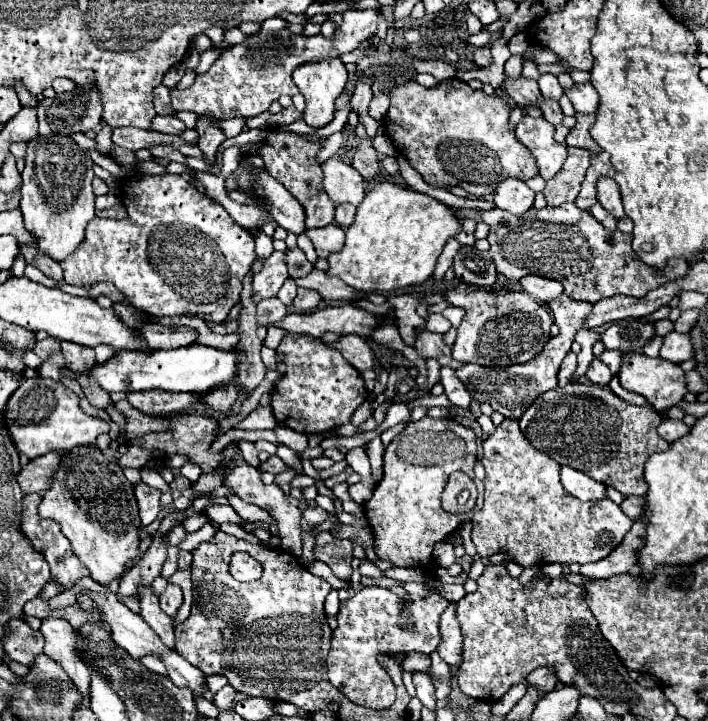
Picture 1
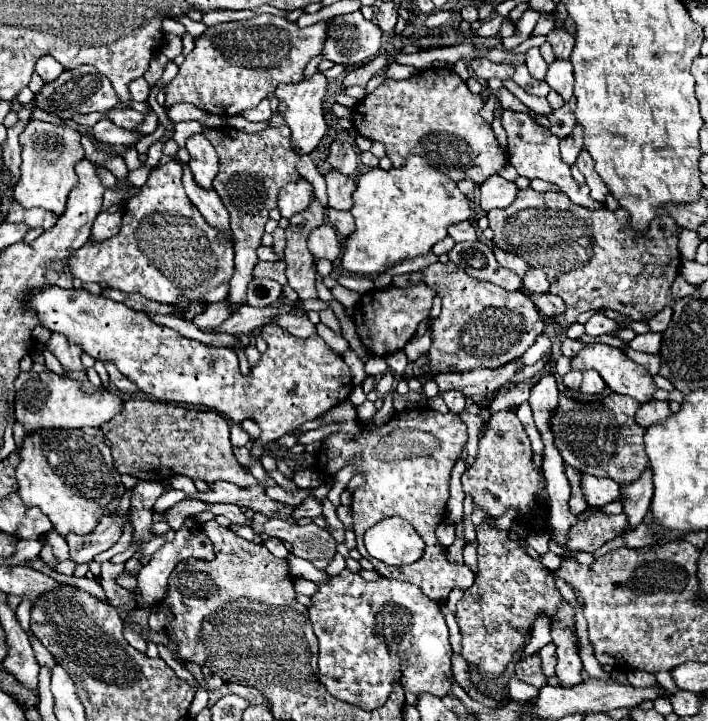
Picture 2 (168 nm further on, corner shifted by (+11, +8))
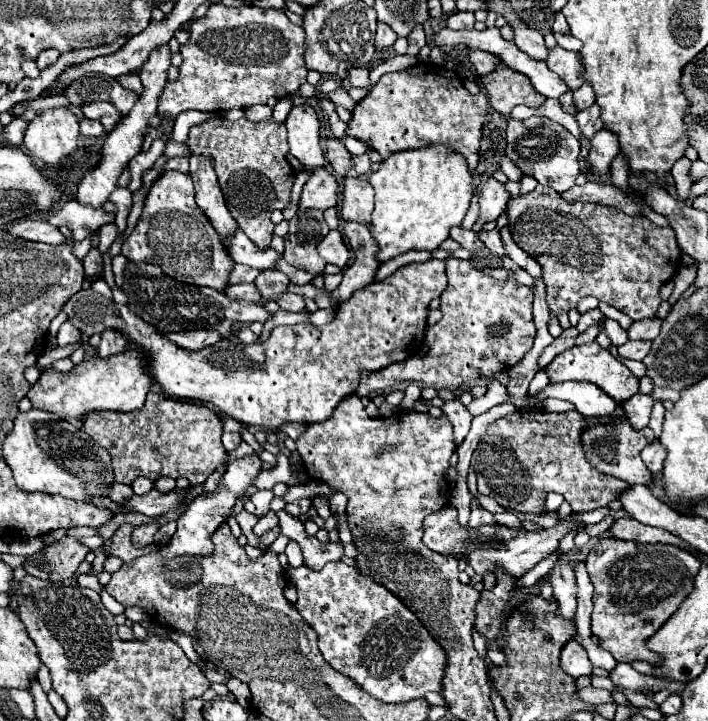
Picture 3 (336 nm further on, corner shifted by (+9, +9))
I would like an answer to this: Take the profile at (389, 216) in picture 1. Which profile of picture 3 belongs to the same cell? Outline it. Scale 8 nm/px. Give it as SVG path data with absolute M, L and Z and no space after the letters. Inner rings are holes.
M443 145L399 151L385 159L379 171L371 173L375 209L369 229L379 245L377 261L385 263L407 251L433 251L449 237L451 227L461 225L475 185L465 159L447 151Z

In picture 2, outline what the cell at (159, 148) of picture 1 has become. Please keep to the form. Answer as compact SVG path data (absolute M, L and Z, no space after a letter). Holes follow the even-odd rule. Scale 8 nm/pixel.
M185 164L185 172L183 172L183 186L185 186L189 200L197 206L197 210L207 220L207 224L219 232L225 232L227 238L233 240L233 232L229 226L229 212L223 206L219 194L215 190L201 190L201 186L197 186L193 182L193 174L189 174L187 164Z

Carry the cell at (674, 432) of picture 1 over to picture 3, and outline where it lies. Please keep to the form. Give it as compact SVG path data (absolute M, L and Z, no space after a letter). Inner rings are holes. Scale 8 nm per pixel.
M635 395L631 397L629 401L623 401L623 411L625 415L629 417L629 423L635 427L635 429L643 429L649 425L649 419L651 419L651 409L655 405L655 399L651 395Z

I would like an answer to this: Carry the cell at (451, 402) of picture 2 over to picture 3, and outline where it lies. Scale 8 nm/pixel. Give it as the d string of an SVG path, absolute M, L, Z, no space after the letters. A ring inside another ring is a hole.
M459 397L447 401L447 403L441 407L441 411L449 417L449 421L451 421L453 429L455 429L455 443L461 445L463 439L465 439L465 435L467 435L469 429L471 429L473 415L467 411L467 407L461 403Z

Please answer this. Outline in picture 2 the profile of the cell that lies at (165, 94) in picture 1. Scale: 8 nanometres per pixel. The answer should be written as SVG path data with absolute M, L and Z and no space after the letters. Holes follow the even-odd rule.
M137 78L129 84L129 94L135 102L145 102L149 98L149 86L145 82L145 78Z

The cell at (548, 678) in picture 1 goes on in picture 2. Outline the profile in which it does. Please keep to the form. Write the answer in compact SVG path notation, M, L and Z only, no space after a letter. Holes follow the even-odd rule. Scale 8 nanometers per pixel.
M549 642L547 646L543 646L539 650L539 656L543 660L543 672L545 672L545 676L553 676L555 674L555 666L557 666L557 654L555 654L555 650L557 650L557 646L553 642Z

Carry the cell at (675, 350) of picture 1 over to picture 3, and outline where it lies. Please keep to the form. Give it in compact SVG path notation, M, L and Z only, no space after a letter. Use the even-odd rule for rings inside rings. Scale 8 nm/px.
M629 339L621 347L617 347L617 351L619 351L621 357L637 359L637 361L641 361L649 353L649 349L651 349L651 341L643 341L643 339L639 339L639 341L631 341Z

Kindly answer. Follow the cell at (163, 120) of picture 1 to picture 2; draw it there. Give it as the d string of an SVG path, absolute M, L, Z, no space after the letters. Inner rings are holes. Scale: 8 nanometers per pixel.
M113 108L107 112L107 118L119 126L119 128L125 128L125 130L131 130L131 128L137 128L137 124L143 122L143 114L141 112L135 112L131 108Z

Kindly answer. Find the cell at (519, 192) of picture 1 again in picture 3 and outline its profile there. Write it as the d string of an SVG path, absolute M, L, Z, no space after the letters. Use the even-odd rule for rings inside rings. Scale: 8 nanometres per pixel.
M489 179L483 187L481 187L481 197L479 197L479 219L475 223L475 231L481 231L483 223L487 221L497 221L497 217L505 211L505 203L509 199L509 193L505 189L503 183L499 183L497 179Z

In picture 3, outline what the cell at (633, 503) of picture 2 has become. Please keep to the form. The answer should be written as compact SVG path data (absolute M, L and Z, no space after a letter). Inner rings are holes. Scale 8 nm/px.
M657 441L649 443L649 445L643 449L643 453L641 453L643 463L647 465L647 469L651 471L653 477L657 477L657 475L661 473L661 467L663 467L663 459L665 459L665 455L667 455L665 449L663 449Z

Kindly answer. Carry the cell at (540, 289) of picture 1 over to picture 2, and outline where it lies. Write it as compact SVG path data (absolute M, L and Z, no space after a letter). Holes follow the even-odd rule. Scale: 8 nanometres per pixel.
M493 244L493 254L495 254L495 258L499 260L501 266L505 266L505 268L517 272L517 274L521 274L521 278L525 276L525 270L529 270L529 264L525 264L521 258L517 258L517 256L511 254L511 252L497 248L495 244Z

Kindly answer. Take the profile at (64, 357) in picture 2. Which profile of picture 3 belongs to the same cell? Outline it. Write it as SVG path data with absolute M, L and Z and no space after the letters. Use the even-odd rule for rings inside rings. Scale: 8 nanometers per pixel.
M65 321L61 327L59 327L59 333L57 333L57 347L69 347L69 345L75 345L81 341L81 333L77 327L73 327L69 321Z

